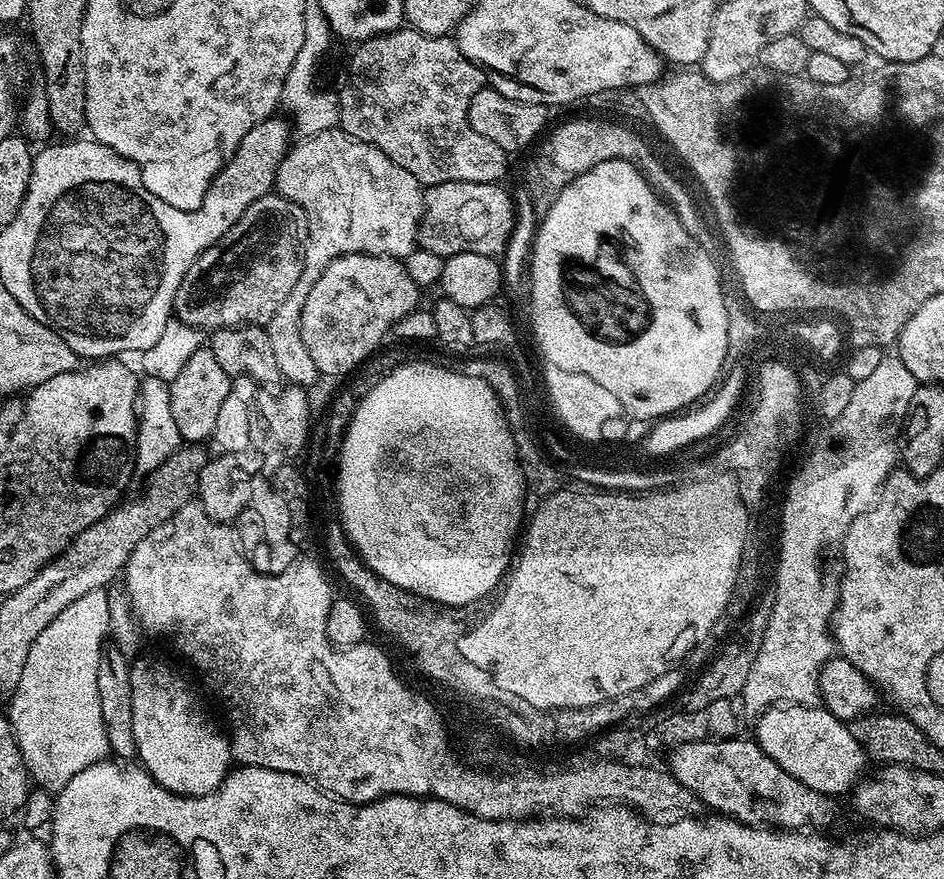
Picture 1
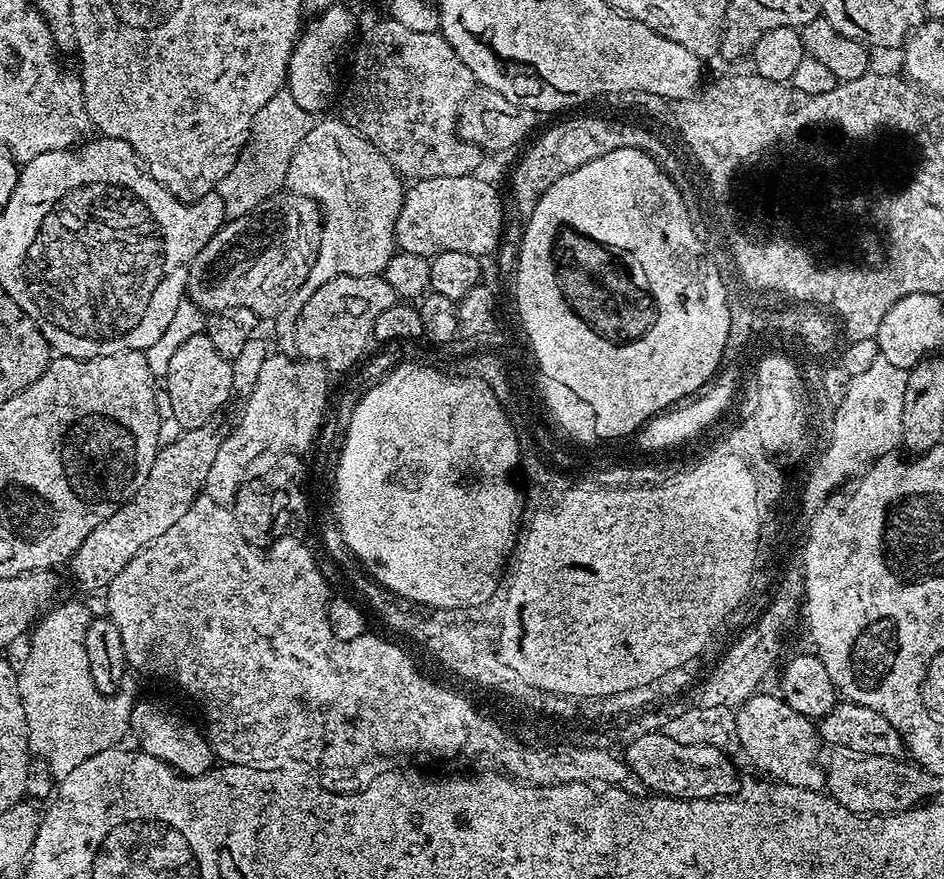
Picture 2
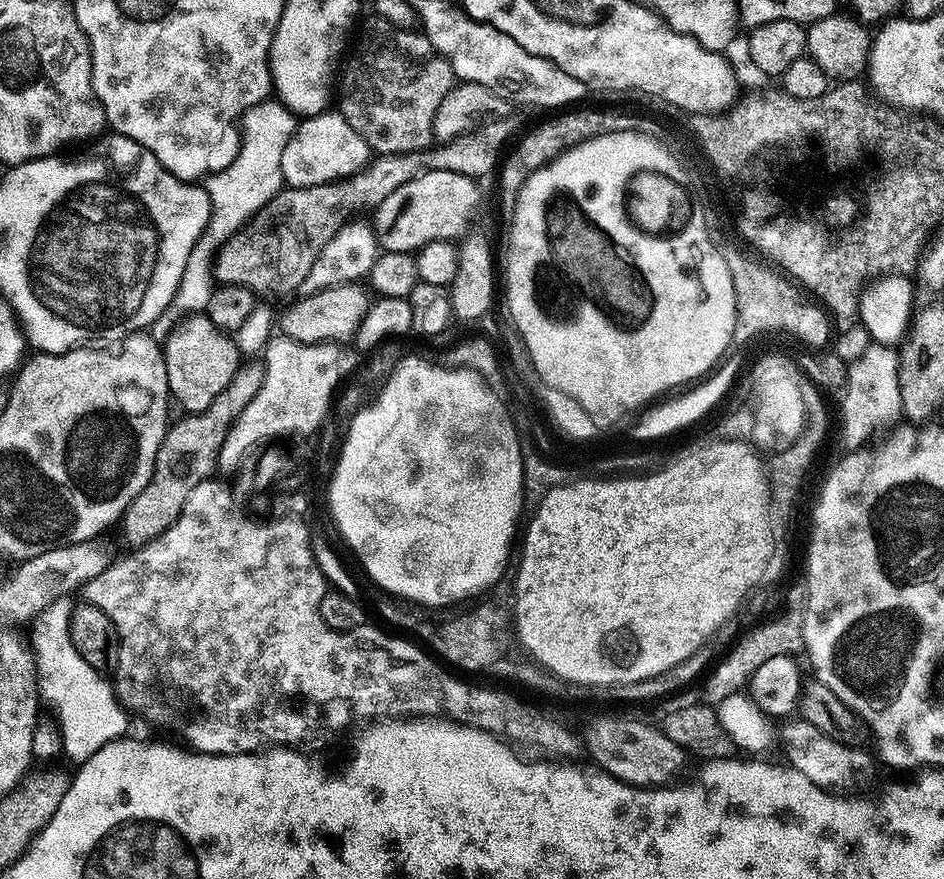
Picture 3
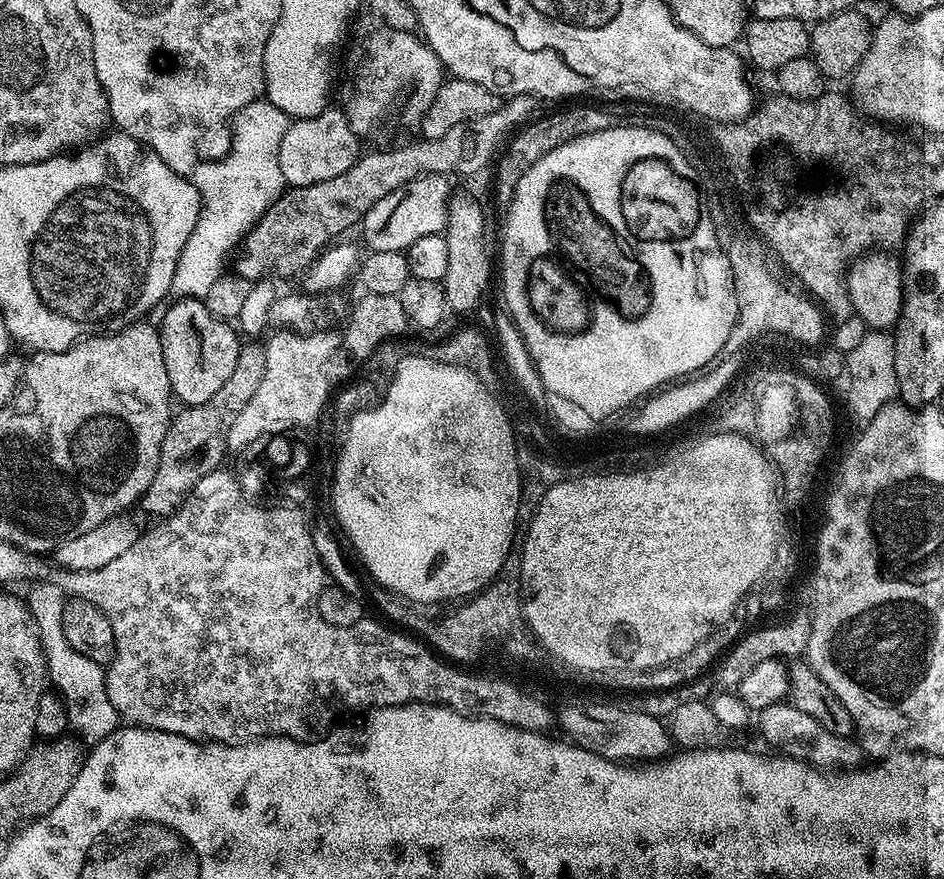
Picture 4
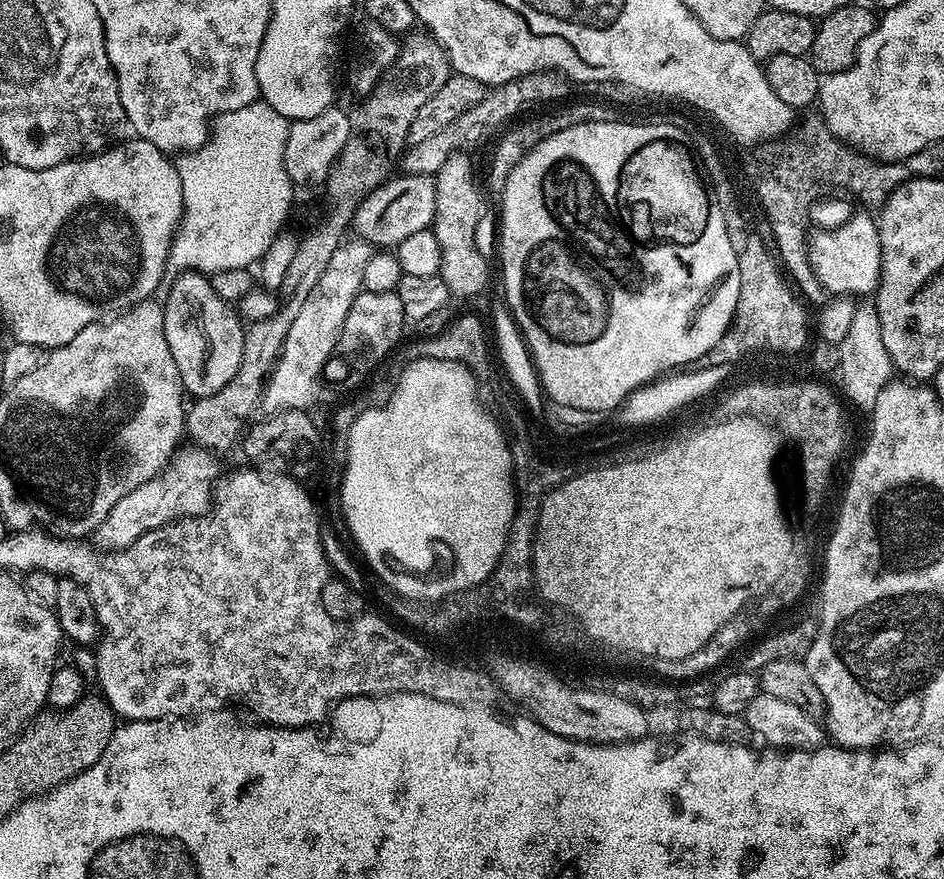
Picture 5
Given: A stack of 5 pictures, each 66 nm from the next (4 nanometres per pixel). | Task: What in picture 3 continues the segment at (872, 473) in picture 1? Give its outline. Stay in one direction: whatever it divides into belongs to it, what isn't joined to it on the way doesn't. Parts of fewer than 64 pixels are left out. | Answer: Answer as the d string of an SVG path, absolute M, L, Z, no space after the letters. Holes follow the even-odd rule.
M873 342L862 358L851 361L847 367L848 379L842 388L844 401L840 404L840 440L845 449L860 450L879 428L891 429L901 419L898 386L900 357L895 347Z

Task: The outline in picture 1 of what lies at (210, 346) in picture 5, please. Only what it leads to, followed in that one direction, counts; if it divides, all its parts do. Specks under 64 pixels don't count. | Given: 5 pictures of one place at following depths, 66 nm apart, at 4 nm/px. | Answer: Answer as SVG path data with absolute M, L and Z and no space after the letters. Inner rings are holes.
M200 346L194 354L190 354L178 376L168 384L170 410L174 414L181 441L204 442L209 439L218 410L230 392L232 379L226 370L222 370L222 366L218 366L218 358L214 358L211 347Z

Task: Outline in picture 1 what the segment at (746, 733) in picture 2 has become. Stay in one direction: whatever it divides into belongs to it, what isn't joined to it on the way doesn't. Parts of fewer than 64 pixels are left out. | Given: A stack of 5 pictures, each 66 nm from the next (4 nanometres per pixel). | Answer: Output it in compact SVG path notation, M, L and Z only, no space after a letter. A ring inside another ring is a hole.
M795 702L773 704L757 716L760 717L756 720L754 733L756 743L775 764L790 774L790 778L798 778L802 786L810 786L810 790L821 792L829 798L853 791L852 775L863 770L866 753L853 738L845 721L823 706Z

